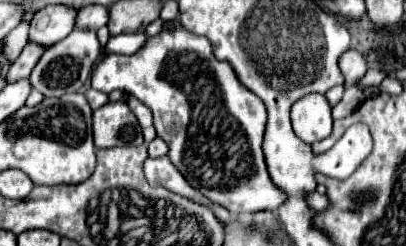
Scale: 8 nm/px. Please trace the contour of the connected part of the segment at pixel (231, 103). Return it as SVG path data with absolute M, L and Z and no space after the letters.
M178 19L172 23L172 27L164 27L158 35L150 37L134 55L104 55L92 73L90 87L102 93L116 89L140 99L154 115L158 137L172 149L168 153L170 161L188 179L188 183L212 203L226 207L234 215L250 215L266 209L276 211L286 195L270 181L262 155L260 131L264 131L266 125L264 103L254 93L246 91L242 83L238 83L230 63L214 57L206 37L186 31Z

